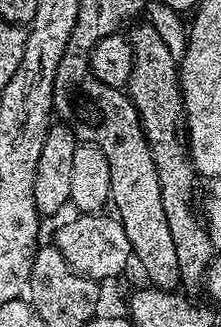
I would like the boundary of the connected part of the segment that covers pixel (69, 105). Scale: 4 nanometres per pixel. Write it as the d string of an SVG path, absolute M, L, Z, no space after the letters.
M92 72L86 73L76 86L77 98L59 103L58 110L68 114L67 121L81 143L99 148L110 164L110 199L115 213L130 232L132 249L137 263L148 257L174 252L177 246L166 224L166 208L162 206L162 184L154 156L148 155L149 142L141 125L140 111L123 89L107 86Z

